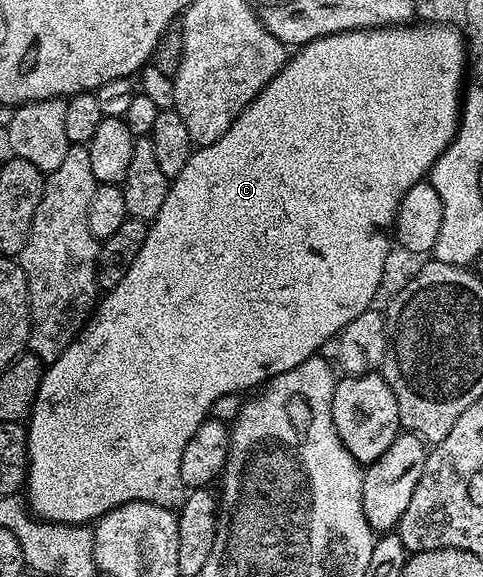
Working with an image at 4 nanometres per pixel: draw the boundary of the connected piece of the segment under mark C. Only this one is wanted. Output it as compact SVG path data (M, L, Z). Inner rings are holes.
M416 21L411 25L401 25L399 27L367 27L361 31L343 31L305 43L289 58L287 65L268 82L266 89L262 89L262 93L258 93L254 97L254 101L250 101L250 105L246 105L246 109L242 109L242 113L236 118L234 125L230 125L230 129L226 129L226 133L222 133L222 137L218 137L218 141L214 141L208 147L193 150L190 161L186 161L182 173L178 173L175 179L171 180L166 193L166 201L162 201L162 209L157 213L156 218L151 220L148 236L142 245L142 253L138 253L138 257L134 257L134 265L130 265L130 269L126 269L126 277L122 277L122 281L118 281L118 285L111 287L105 294L108 295L105 299L103 296L97 302L88 322L84 324L84 328L80 330L76 340L62 353L62 357L58 357L54 362L47 364L42 381L38 385L38 397L32 406L32 414L26 420L28 433L28 473L26 476L26 492L28 491L28 495L26 494L26 503L35 518L50 523L88 525L103 517L109 506L115 503L146 501L147 503L156 503L159 507L181 508L186 498L185 486L182 481L182 449L186 449L186 441L190 441L190 437L194 437L194 433L198 433L198 425L202 425L204 420L211 416L214 401L218 401L218 397L222 397L226 393L234 393L235 391L251 392L253 389L267 383L275 375L281 375L298 365L302 365L302 361L313 358L319 352L316 351L319 347L326 346L328 342L329 346L339 336L343 327L350 325L350 321L354 321L354 317L370 310L375 304L372 302L375 301L376 294L380 291L380 282L384 279L384 270L388 267L388 254L391 253L392 247L394 248L392 234L396 226L396 214L400 208L400 202L415 183L421 182L431 172L432 166L438 161L438 157L448 148L450 141L456 136L456 129L460 125L462 92L466 87L466 82L464 83L464 75L466 79L466 39L457 28L456 31L452 27L443 27L440 23L419 23L419 21Z

